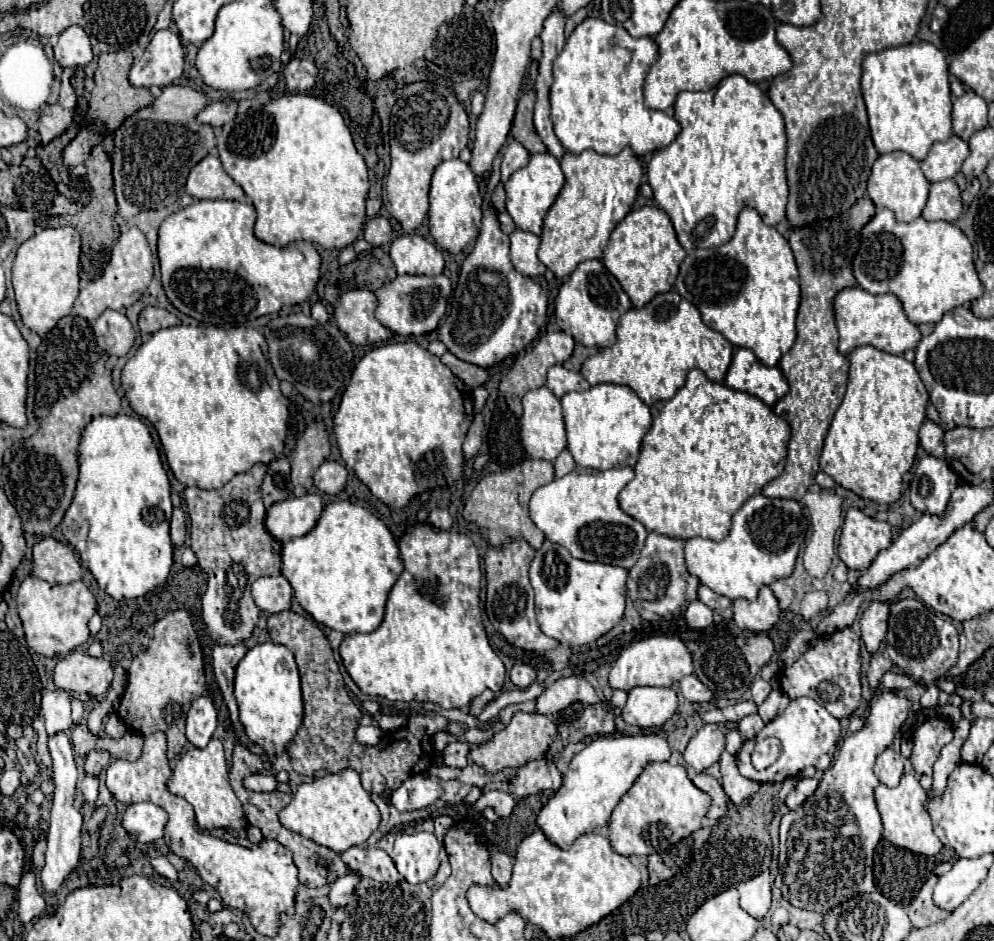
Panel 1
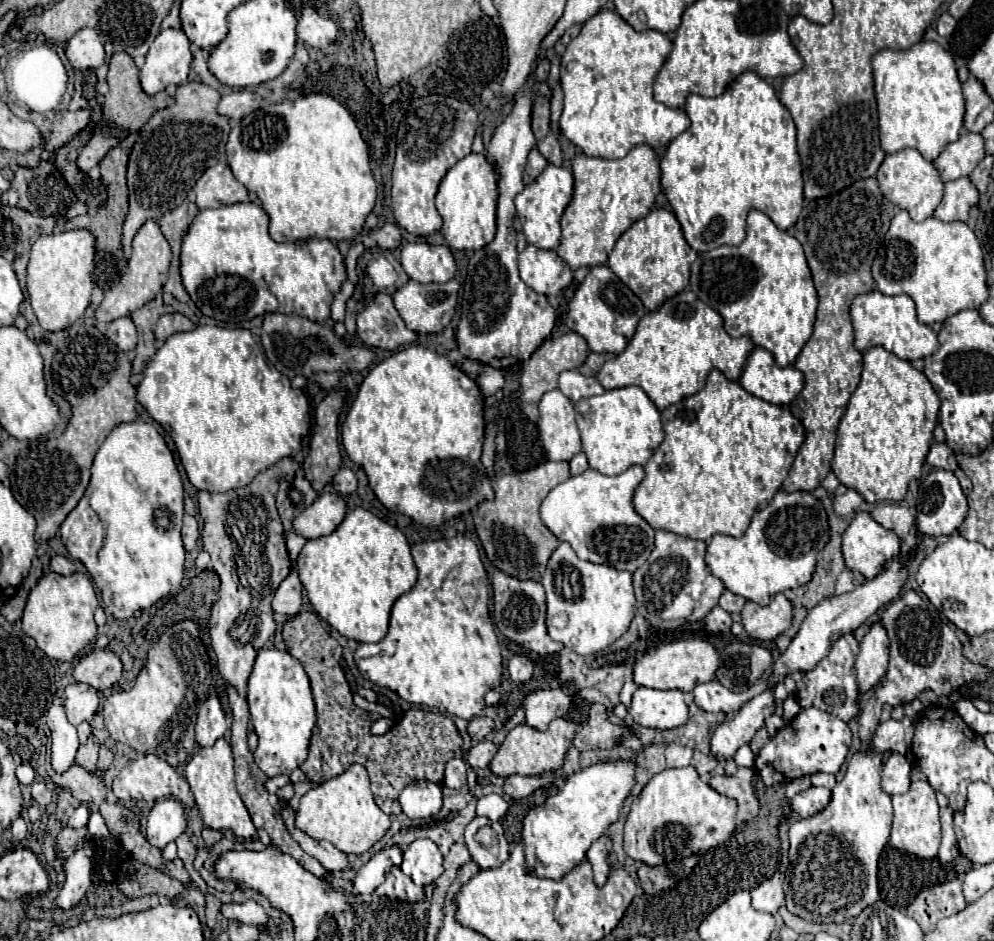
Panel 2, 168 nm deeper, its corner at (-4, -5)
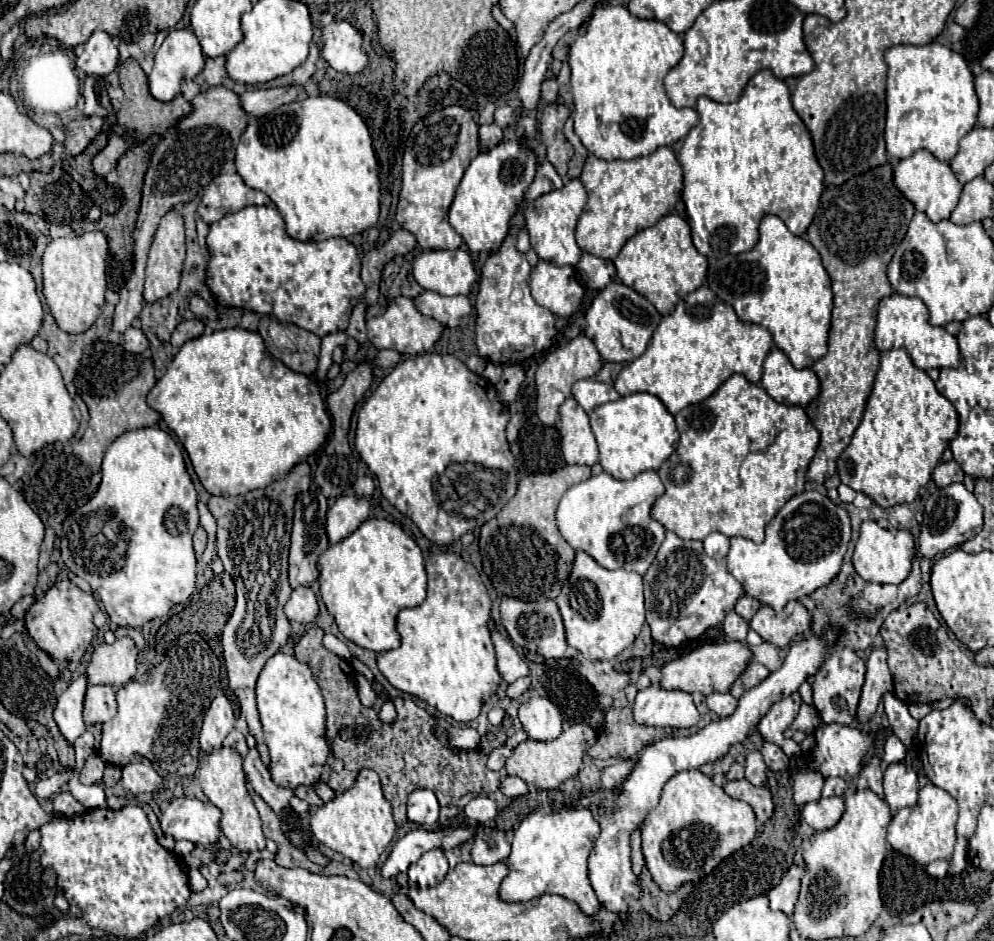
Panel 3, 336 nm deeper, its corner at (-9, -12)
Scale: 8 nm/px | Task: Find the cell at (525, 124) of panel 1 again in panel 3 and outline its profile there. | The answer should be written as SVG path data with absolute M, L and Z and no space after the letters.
M549 104L541 114L541 140L547 148L547 160L567 182L567 162L573 156L573 146L563 136L563 126L569 118L569 106Z

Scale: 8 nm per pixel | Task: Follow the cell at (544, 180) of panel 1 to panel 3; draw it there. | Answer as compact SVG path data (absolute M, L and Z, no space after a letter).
M569 180L561 190L553 190L525 208L525 227L531 236L531 248L545 262L555 266L577 266L581 248L575 242L575 226L581 210L587 204L587 192L579 180Z

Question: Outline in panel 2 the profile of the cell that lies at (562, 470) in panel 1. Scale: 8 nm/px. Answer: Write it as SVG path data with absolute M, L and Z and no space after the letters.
M578 453L578 455L574 455L574 457L570 459L570 473L572 473L572 475L580 475L580 473L584 473L586 469L588 469L588 461L586 461L584 453Z

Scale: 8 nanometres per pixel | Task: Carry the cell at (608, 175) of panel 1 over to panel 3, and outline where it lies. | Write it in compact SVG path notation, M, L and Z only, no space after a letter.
M657 148L649 156L635 160L603 160L589 154L581 182L589 202L577 224L577 244L599 258L615 260L623 244L639 230L655 226L661 216L669 214L683 190L683 168L673 148Z

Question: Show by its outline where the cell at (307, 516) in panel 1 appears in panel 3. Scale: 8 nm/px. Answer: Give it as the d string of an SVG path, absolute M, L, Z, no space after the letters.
M341 496L327 512L327 536L329 544L337 544L347 538L359 524L373 516L371 502L357 496Z

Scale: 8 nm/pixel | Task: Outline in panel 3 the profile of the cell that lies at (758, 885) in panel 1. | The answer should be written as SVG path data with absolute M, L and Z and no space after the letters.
M791 866L787 870L787 874L781 878L781 882L769 892L769 902L773 910L781 910L787 916L793 914L797 896L799 896L799 888L801 888L801 878L807 872L805 866Z

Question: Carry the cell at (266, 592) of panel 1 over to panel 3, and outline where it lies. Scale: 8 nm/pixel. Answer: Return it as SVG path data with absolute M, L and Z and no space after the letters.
M299 586L291 592L289 602L285 604L285 614L291 622L301 622L301 624L315 624L319 616L319 602L313 594L311 588Z

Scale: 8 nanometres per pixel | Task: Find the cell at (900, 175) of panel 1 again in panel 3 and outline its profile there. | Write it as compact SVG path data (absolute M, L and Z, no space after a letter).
M919 150L911 158L899 160L899 164L895 166L895 186L915 204L917 210L925 212L931 222L949 218L951 212L955 210L961 190L963 190L963 184L957 180L951 166L947 162L937 160L927 150Z

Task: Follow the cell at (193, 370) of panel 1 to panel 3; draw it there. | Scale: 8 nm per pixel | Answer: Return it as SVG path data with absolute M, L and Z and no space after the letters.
M227 328L227 330L213 332L213 334L203 334L199 338L189 340L187 344L183 344L181 350L175 354L173 362L169 364L167 374L163 378L159 378L159 382L149 392L147 404L153 410L157 410L163 416L165 424L177 434L177 438L181 440L183 448L189 454L189 460L191 460L191 464L195 468L195 474L199 476L203 488L209 494L215 494L215 496L239 496L239 494L247 494L251 490L265 488L267 484L285 478L287 472L291 472L291 468L295 464L305 462L307 456L313 454L327 440L327 436L331 432L331 418L329 418L329 412L327 412L327 406L325 406L325 400L321 396L321 390L319 390L317 380L311 378L311 376L303 376L299 372L291 372L291 368L287 368L285 364L279 364L277 360L273 362L270 353L265 347L265 344L263 344L263 338L257 332L249 332L249 330L243 330L243 328Z

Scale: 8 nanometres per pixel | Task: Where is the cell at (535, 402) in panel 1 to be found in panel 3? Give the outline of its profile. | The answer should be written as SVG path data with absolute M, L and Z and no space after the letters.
M575 398L565 400L561 406L561 452L567 464L587 464L593 466L599 462L599 448L595 434L589 426L587 412L577 404Z

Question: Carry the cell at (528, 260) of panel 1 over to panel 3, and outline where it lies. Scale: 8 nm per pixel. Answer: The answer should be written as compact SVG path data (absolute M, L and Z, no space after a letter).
M543 260L533 268L529 286L533 300L555 316L575 314L581 308L581 298L585 294L573 266L555 266Z

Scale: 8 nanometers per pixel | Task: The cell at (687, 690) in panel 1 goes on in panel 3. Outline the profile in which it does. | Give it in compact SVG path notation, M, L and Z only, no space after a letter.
M713 692L707 696L707 706L709 710L713 710L717 716L721 718L727 718L735 712L737 708L737 700L731 696L731 694L719 694L719 692Z

